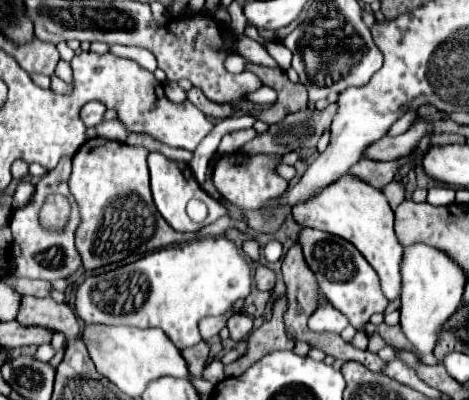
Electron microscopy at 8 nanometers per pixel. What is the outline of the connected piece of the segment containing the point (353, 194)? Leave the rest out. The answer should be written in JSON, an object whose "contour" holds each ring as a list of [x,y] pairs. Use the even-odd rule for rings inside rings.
{"contour":[[[343,175],[339,181],[331,183],[317,197],[299,203],[293,207],[293,217],[303,227],[315,227],[333,235],[339,235],[353,243],[359,253],[369,261],[369,265],[377,271],[381,279],[383,295],[389,301],[399,299],[401,295],[401,259],[403,247],[397,243],[397,235],[393,229],[393,209],[389,207],[385,195],[375,191],[375,187],[351,177]]]}

